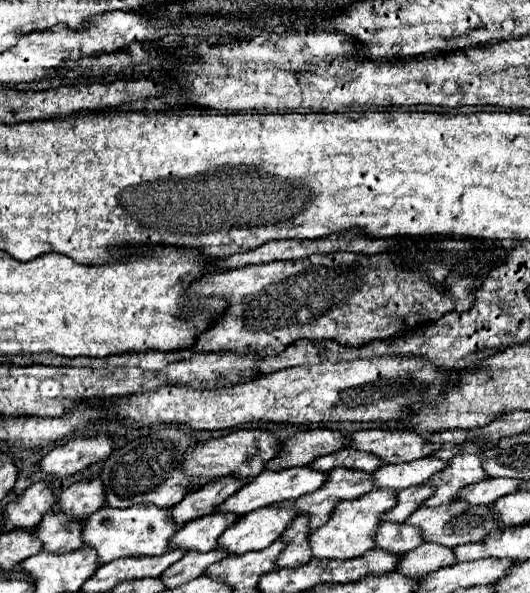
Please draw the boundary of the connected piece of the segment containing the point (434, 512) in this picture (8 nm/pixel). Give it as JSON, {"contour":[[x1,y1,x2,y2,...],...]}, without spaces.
{"contour":[[460,500,438,506,438,508,418,508,406,520,406,524,416,526,422,532,424,542,436,542,436,544,442,544,442,546,448,546,448,548,454,548,454,546,466,544,466,542,480,542,480,540,484,540,484,536,490,530,500,528,496,524,494,512,488,506,472,506,472,504,460,502]]}

